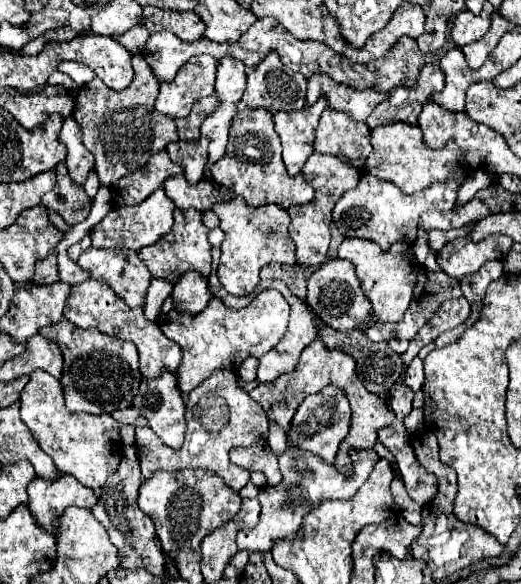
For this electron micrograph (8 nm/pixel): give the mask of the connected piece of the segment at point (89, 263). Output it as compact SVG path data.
M89 248L85 250L77 264L89 272L91 278L101 280L113 288L113 292L129 306L129 308L141 308L147 298L147 288L151 284L151 274L147 266L137 258L137 252L133 250L97 250Z

